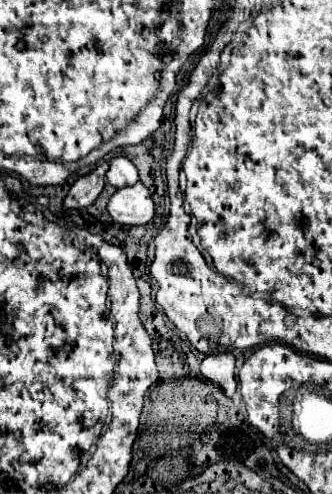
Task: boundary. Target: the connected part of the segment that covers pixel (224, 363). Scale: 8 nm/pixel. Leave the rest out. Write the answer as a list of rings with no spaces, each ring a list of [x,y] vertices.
[[[216,353],[206,355],[200,363],[200,373],[214,381],[222,391],[232,397],[236,391],[236,379],[234,379],[234,355],[232,353]]]

